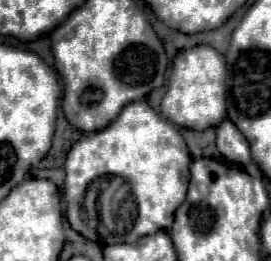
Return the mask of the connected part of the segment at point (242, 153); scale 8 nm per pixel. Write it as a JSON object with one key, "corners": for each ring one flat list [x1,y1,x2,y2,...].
{"corners":[[228,118,220,122,216,128,216,148,228,162,234,162,240,166,246,166,252,162,246,138]]}

